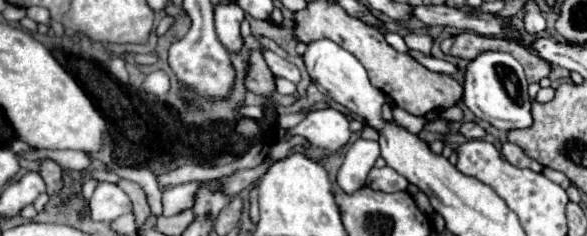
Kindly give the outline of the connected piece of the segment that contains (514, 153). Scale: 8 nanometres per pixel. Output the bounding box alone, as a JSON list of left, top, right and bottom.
[503,142,543,172]

